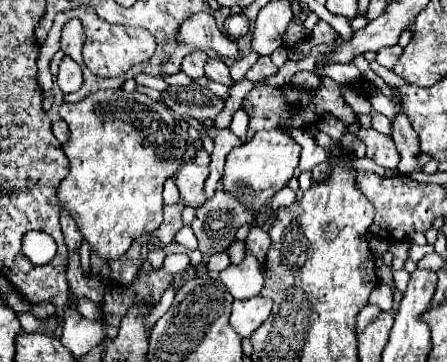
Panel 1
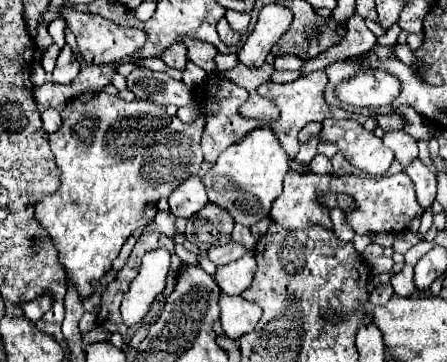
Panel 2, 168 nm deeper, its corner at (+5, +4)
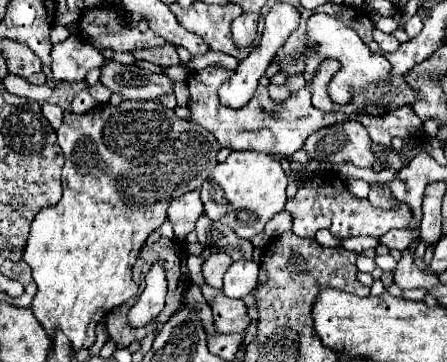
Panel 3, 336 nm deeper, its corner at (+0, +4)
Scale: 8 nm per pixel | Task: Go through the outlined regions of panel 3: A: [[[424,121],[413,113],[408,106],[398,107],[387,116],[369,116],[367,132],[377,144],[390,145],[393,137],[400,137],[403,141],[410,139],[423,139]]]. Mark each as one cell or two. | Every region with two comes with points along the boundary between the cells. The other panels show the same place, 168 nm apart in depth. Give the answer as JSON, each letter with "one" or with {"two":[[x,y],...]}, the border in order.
{"A":"one"}

